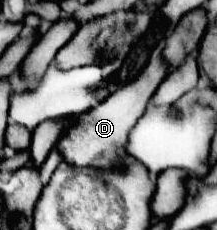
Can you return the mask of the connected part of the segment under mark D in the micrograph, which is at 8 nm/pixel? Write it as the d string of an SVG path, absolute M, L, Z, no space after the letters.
M157 58L141 72L141 76L137 80L117 88L103 102L99 102L85 114L76 115L79 126L65 132L55 146L55 150L61 154L63 162L67 162L71 166L81 166L81 168L83 166L109 168L109 166L117 164L117 152L125 148L129 130L135 126L135 122L141 118L141 114L145 114L149 98L153 96L153 92L157 90L157 86L161 84L161 80L165 76L167 76L167 64L163 58Z

